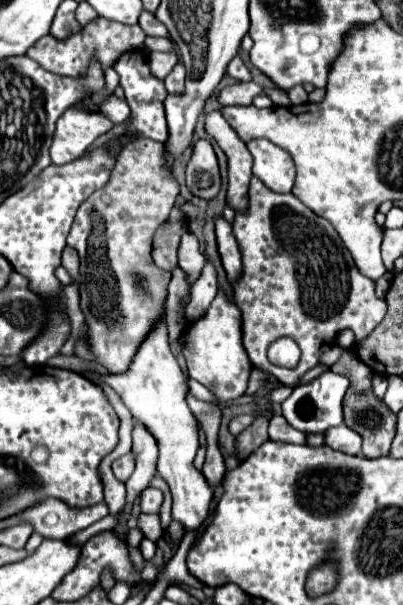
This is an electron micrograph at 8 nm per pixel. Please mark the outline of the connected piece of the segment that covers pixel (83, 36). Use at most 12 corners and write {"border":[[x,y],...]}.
{"border":[[88,22],[38,40],[26,54],[48,72],[80,76],[92,56],[108,68],[142,46],[138,24]]}

